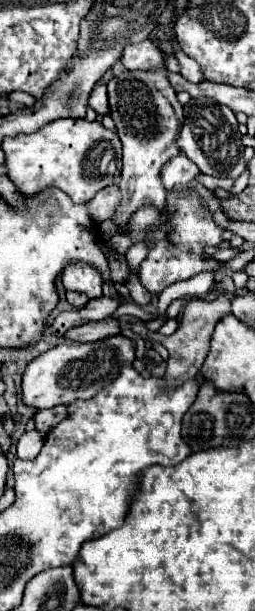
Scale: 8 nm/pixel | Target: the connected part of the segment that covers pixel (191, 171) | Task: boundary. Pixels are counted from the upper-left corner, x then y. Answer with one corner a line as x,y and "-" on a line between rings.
178,155
162,167
162,183
166,189
188,187
198,175
198,167
186,155

